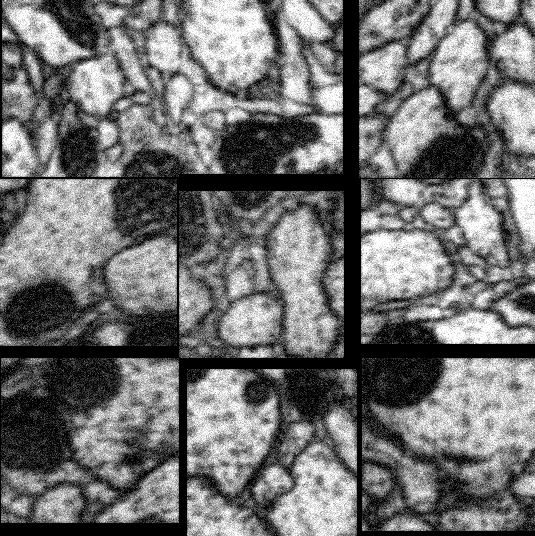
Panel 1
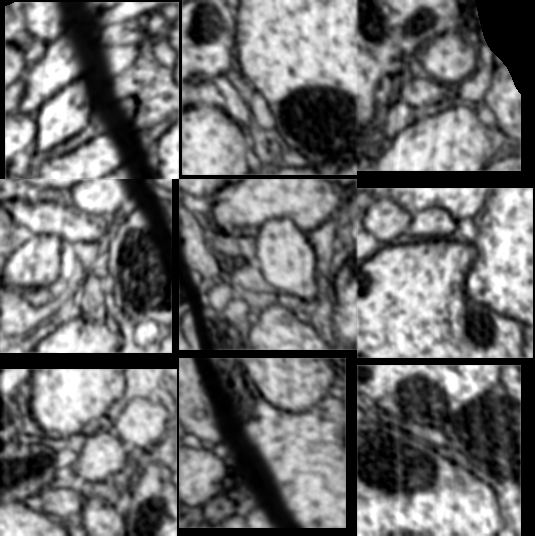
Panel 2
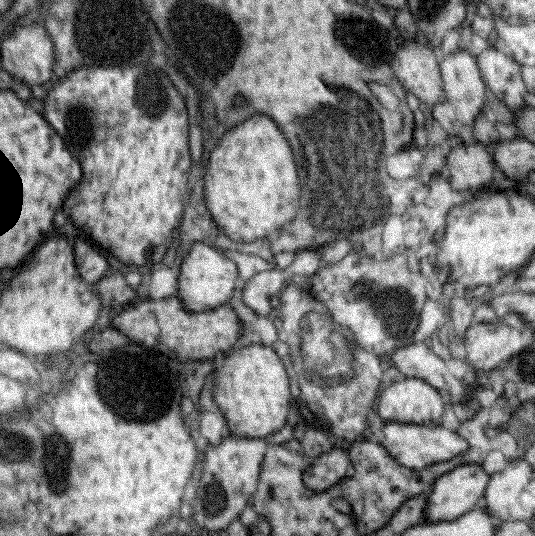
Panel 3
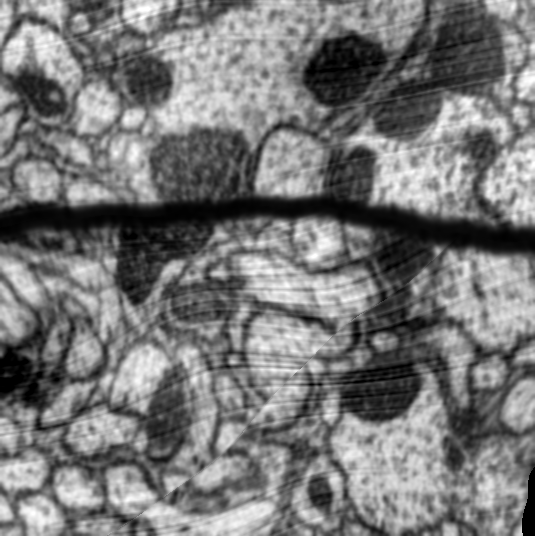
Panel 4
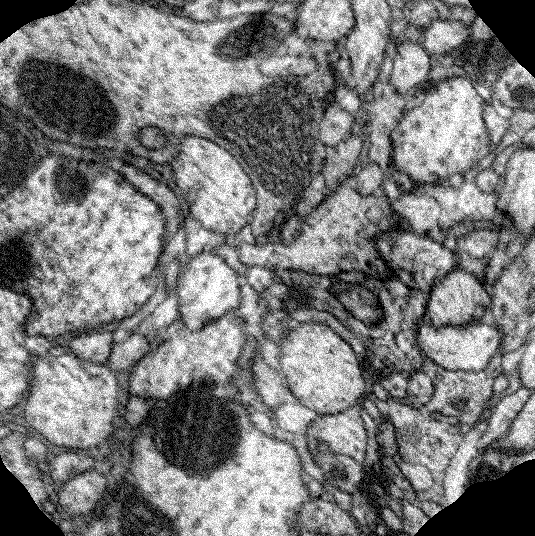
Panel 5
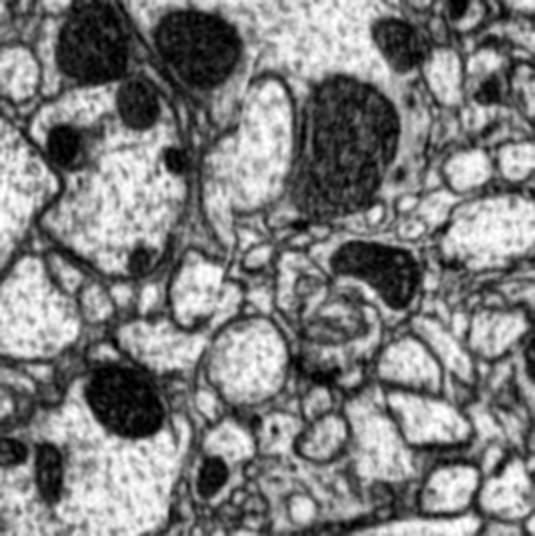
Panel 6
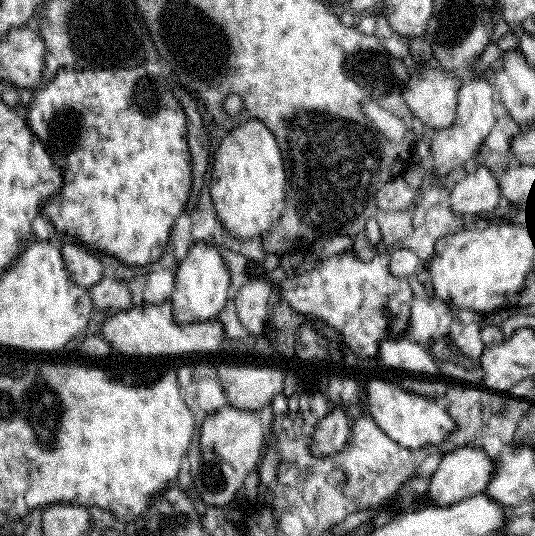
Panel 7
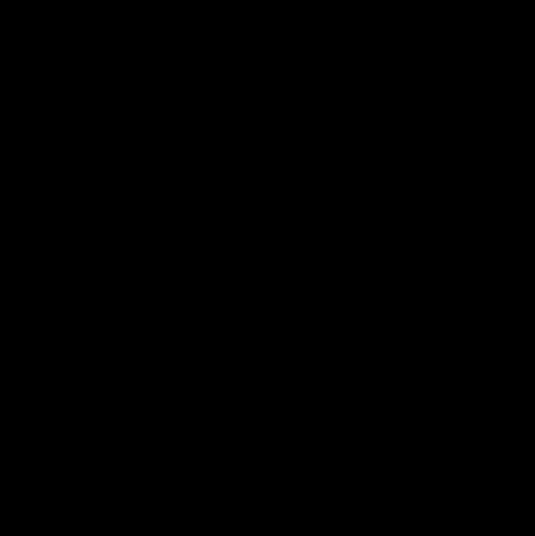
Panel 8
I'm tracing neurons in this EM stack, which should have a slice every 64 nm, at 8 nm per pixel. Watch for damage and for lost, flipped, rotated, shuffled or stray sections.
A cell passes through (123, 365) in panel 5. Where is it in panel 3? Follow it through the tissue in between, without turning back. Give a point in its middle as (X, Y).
(113, 290)

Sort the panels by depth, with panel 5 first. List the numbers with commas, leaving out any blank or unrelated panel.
5, 7, 3, 6, 2, 4, 1

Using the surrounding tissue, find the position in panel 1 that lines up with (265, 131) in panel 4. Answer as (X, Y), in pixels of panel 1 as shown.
(109, 255)

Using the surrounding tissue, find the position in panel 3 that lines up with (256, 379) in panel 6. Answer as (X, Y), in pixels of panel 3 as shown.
(260, 413)

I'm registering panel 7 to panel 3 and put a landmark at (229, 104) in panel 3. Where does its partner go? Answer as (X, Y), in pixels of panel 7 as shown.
(226, 108)

